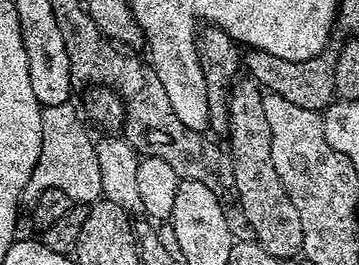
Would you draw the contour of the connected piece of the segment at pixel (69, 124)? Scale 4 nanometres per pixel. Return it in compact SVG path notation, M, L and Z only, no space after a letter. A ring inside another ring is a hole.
M69 101L60 105L50 105L42 108L42 152L39 153L38 163L34 166L34 171L30 174L30 179L26 182L21 196L21 205L28 210L38 202L42 192L49 188L57 188L60 192L65 192L66 196L79 205L91 205L99 201L102 196L102 172L98 165L95 143L88 138L88 134L78 116L77 110Z

